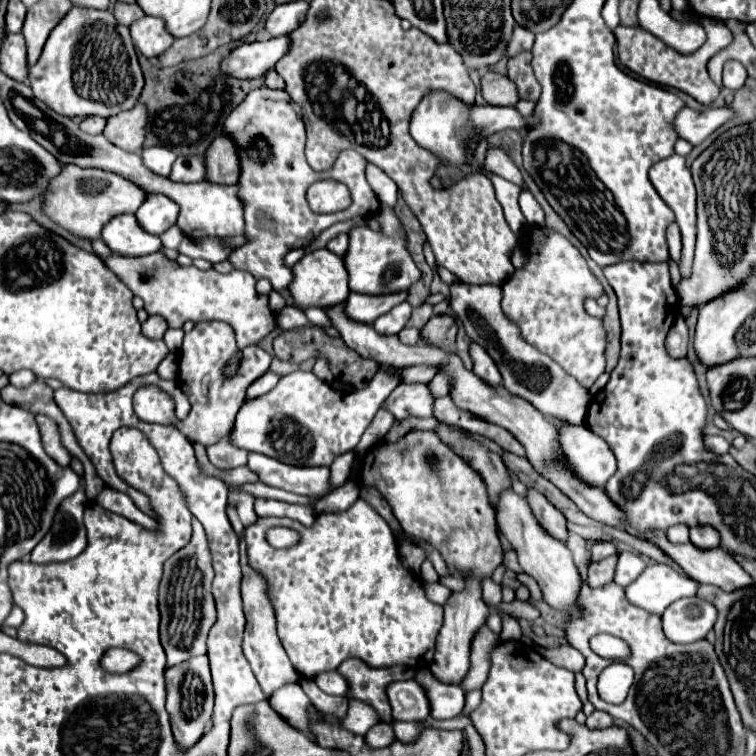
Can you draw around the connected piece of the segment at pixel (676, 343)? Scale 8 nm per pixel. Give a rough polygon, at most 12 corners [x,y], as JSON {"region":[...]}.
{"region":[[679,317],[665,347],[673,359],[687,355],[689,335]]}

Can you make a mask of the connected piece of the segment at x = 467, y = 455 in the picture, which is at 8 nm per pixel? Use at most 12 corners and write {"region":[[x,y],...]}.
{"region":[[449,429],[437,433],[487,483],[497,509],[501,493],[511,489],[501,457]]}

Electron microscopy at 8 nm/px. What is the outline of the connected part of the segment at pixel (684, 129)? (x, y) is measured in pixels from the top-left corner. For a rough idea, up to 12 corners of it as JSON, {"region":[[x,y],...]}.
{"region":[[731,107],[681,109],[675,129],[693,145],[733,119]]}

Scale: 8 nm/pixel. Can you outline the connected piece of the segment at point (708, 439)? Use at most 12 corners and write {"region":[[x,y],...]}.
{"region":[[703,435],[703,443],[713,453],[729,451],[729,443],[717,435]]}

